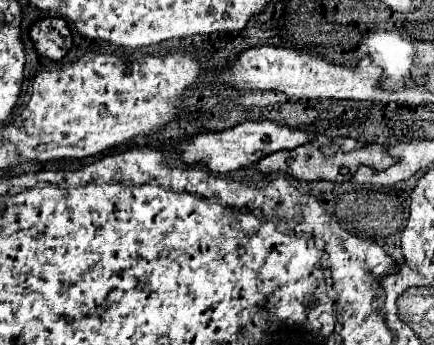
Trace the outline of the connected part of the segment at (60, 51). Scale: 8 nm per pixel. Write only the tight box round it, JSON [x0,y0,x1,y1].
[29,16,73,60]

